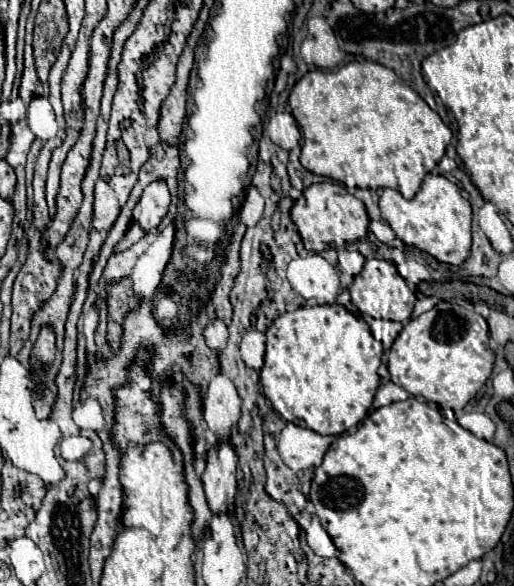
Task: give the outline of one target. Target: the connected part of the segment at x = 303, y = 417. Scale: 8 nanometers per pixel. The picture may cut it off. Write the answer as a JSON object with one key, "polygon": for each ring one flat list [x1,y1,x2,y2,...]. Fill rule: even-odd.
{"polygon":[[314,305,300,307,280,315,266,331,266,357,260,371,262,393,288,423,304,429,312,429,320,435,342,435,356,427,370,411,374,393,380,385,376,373,382,363,382,343,370,333,368,323,362,317,352,315,342,305]]}

